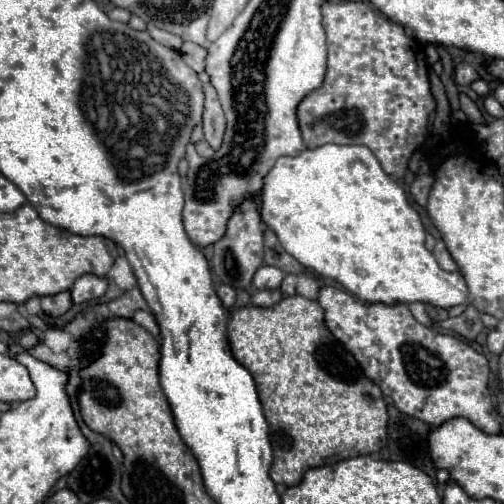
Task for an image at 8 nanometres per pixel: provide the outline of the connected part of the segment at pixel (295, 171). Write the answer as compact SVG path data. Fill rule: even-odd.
M323 144L319 148L305 148L301 154L297 156L281 156L277 158L275 166L267 172L267 176L263 178L263 188L261 188L261 218L263 222L277 234L281 246L285 248L285 252L289 252L293 258L297 258L303 266L313 268L317 274L327 276L337 280L339 284L343 284L351 294L355 294L357 298L365 300L365 302L385 302L385 304L397 304L397 302L425 302L425 304L433 304L433 306L441 306L441 308L449 308L449 306L457 306L463 304L465 298L465 280L461 274L451 274L439 268L437 260L433 258L433 254L425 248L425 228L417 210L407 200L403 188L393 182L379 166L377 158L373 156L373 152L367 146L341 146L341 144Z

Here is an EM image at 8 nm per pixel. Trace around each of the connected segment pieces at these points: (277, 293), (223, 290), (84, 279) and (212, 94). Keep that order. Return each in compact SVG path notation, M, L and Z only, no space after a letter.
M259 290L257 294L251 296L251 302L255 306L273 306L283 298L281 290Z
M221 284L221 286L217 288L217 296L221 298L221 302L223 302L225 308L231 308L233 302L235 302L235 290L233 290L229 284Z
M83 274L75 280L73 288L71 288L71 296L73 296L73 302L81 304L85 300L91 300L91 298L99 298L105 294L107 290L107 278L101 278L101 276L95 276L95 274Z
M211 82L203 84L205 88L205 112L203 112L203 130L205 130L205 140L213 150L217 150L223 142L225 134L225 116L221 110L221 102L217 98L217 90L213 88Z

